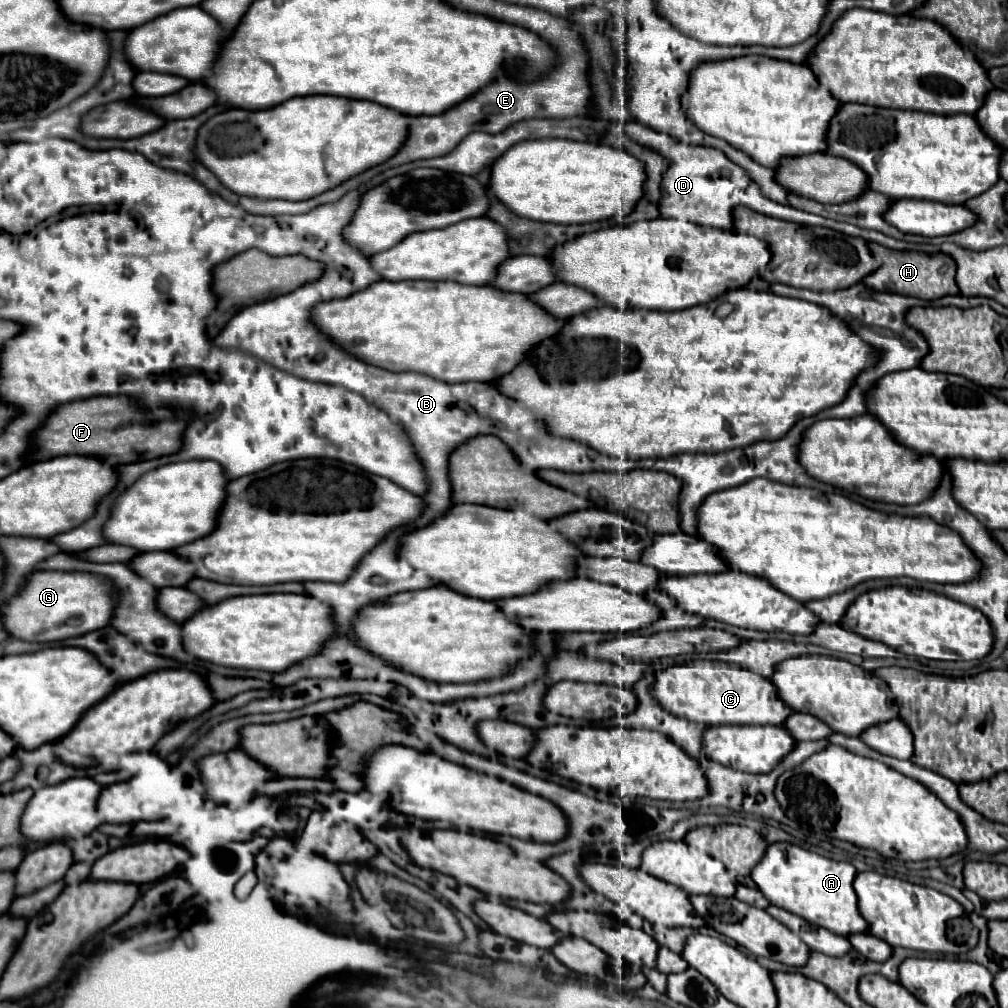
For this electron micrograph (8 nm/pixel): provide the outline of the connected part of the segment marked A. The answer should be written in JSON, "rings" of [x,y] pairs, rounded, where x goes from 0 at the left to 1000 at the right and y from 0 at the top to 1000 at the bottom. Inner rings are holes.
{"rings":[[[769,835],[761,839],[757,853],[747,861],[745,871],[761,893],[781,905],[789,905],[805,917],[813,917],[832,929],[858,925],[860,915],[850,903],[850,889],[846,883],[846,871],[850,863],[842,855],[828,855],[816,851],[791,837]]]}

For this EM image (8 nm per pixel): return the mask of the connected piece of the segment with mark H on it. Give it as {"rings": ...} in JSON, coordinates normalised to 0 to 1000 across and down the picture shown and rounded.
{"rings":[[[866,242],[866,250],[872,250],[874,256],[874,266],[868,268],[866,272],[858,274],[854,280],[870,290],[890,290],[890,292],[900,292],[916,298],[928,298],[938,292],[949,292],[949,282],[945,278],[947,272],[947,262],[943,254],[939,252],[916,252],[916,250],[888,250],[888,248],[878,248],[870,242]]]}

